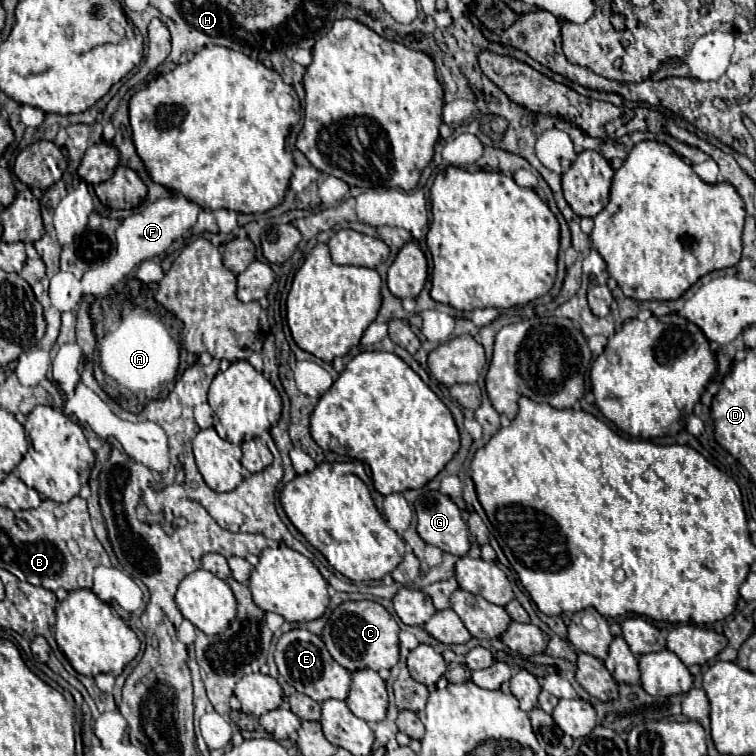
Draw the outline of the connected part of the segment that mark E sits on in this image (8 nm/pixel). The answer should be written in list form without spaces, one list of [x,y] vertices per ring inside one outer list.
[[[292,629],[288,633],[284,633],[278,639],[276,651],[274,651],[274,659],[278,665],[280,675],[300,693],[306,693],[308,697],[312,697],[314,701],[322,703],[326,699],[346,699],[348,691],[350,691],[350,673],[338,665],[332,655],[328,653],[324,641],[306,631],[306,629]]]

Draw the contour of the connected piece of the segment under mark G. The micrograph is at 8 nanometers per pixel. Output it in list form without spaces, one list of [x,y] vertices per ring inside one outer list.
[[[424,491],[414,503],[418,535],[446,553],[464,557],[470,549],[468,527],[458,505],[440,491]]]

